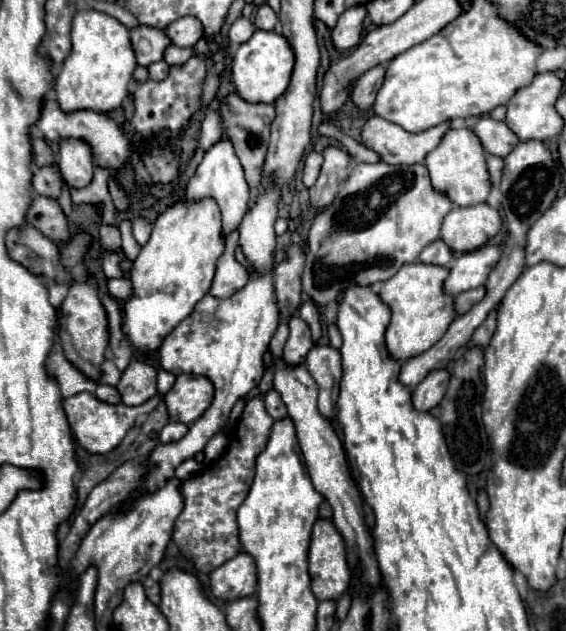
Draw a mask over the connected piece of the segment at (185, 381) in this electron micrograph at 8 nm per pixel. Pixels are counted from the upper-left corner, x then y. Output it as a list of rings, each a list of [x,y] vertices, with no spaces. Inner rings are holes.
[[[179,375],[175,385],[165,393],[169,417],[191,425],[213,399],[213,385],[203,375]]]

